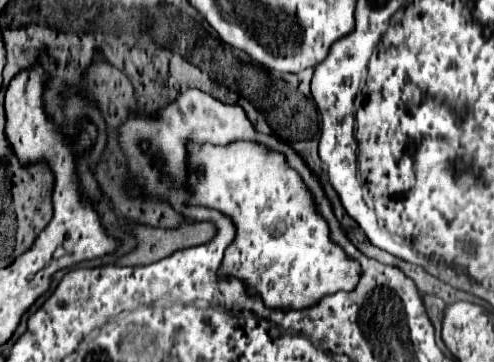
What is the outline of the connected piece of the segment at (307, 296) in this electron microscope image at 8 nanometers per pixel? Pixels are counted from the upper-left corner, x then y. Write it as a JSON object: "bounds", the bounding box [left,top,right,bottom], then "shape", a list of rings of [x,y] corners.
{"bounds":[189,142,359,308],"shape":[[[233,142],[233,144],[227,144],[227,146],[189,146],[189,164],[191,168],[195,166],[203,166],[203,176],[195,176],[191,174],[189,176],[189,182],[191,182],[191,190],[193,190],[193,198],[191,198],[191,204],[201,204],[201,206],[209,206],[209,208],[217,208],[225,214],[229,214],[233,220],[235,220],[235,226],[237,226],[237,236],[235,236],[235,242],[227,248],[225,252],[225,258],[223,258],[223,274],[231,274],[231,276],[239,276],[249,292],[259,292],[263,302],[267,302],[271,308],[305,308],[305,306],[313,306],[317,304],[317,300],[321,300],[323,296],[327,294],[333,294],[337,290],[351,290],[355,288],[357,280],[359,280],[359,264],[355,264],[353,260],[345,258],[345,252],[329,238],[329,228],[327,228],[327,222],[323,220],[323,216],[319,216],[315,212],[315,208],[311,208],[311,194],[307,192],[307,188],[303,188],[303,182],[301,182],[301,176],[289,168],[285,164],[285,156],[279,156],[277,152],[271,152],[255,142]]]}

